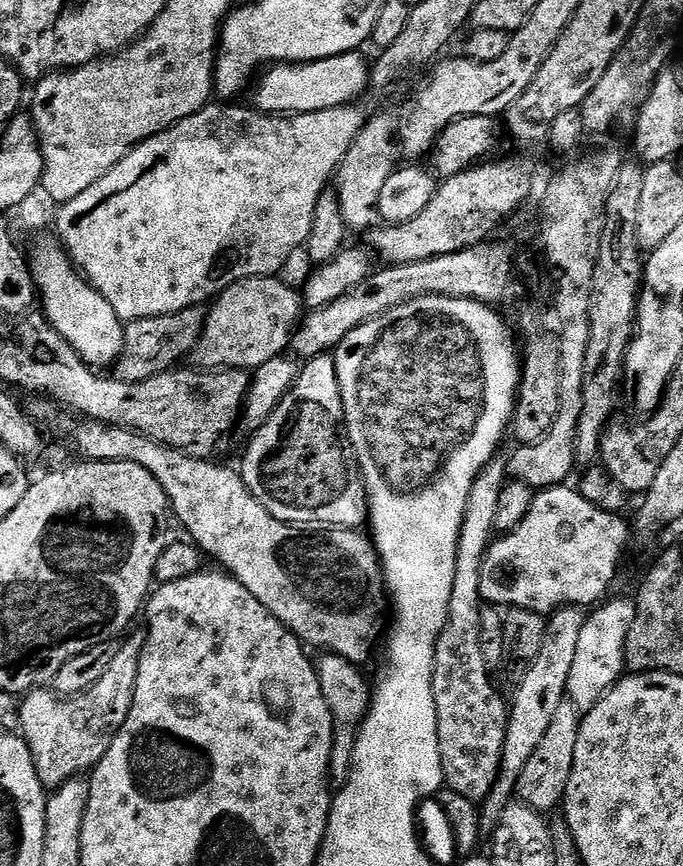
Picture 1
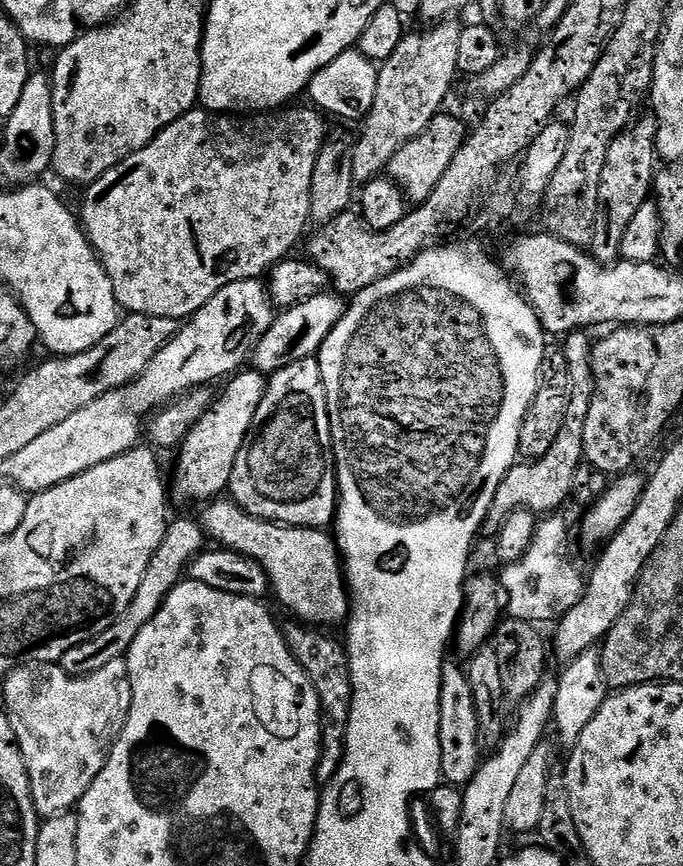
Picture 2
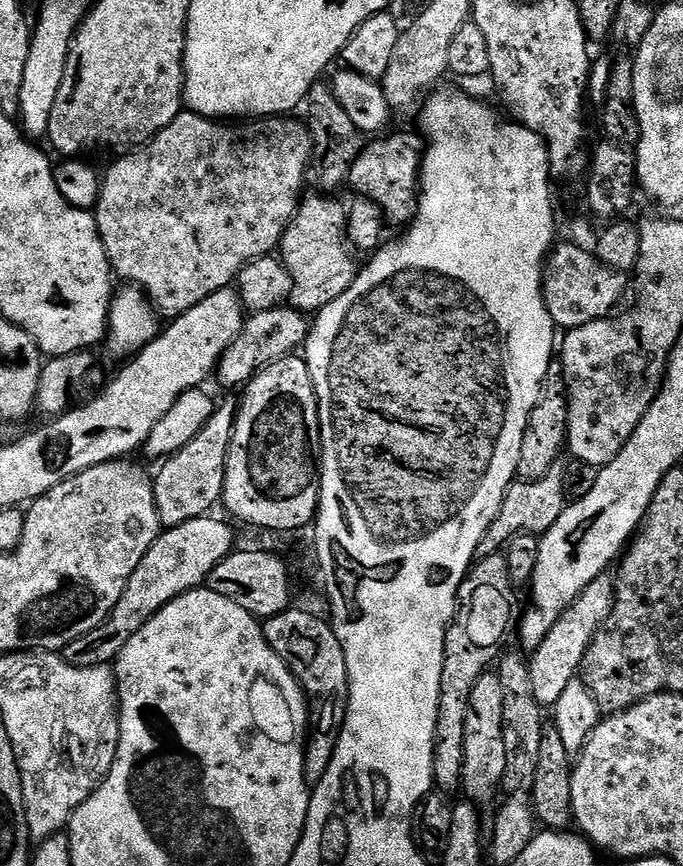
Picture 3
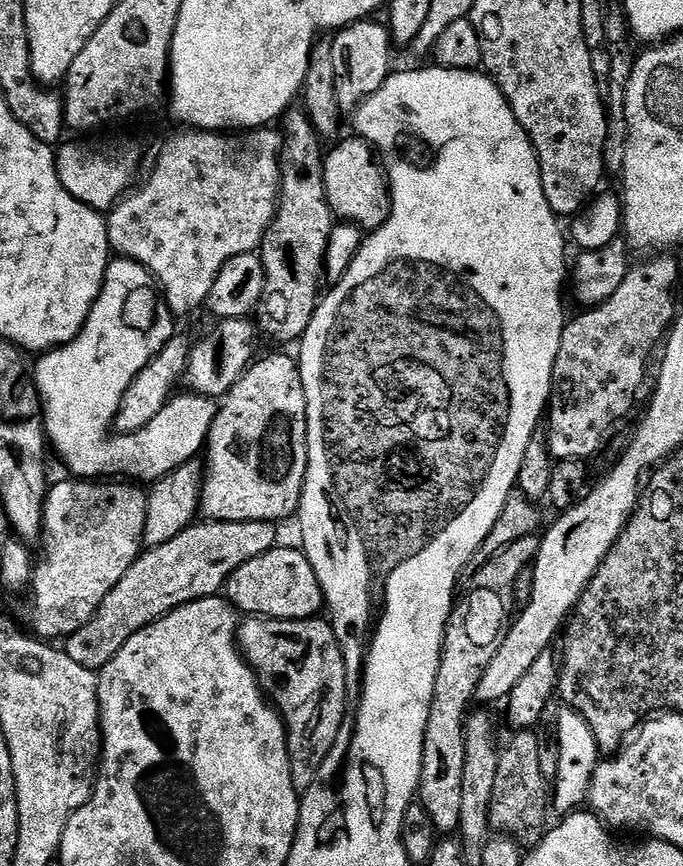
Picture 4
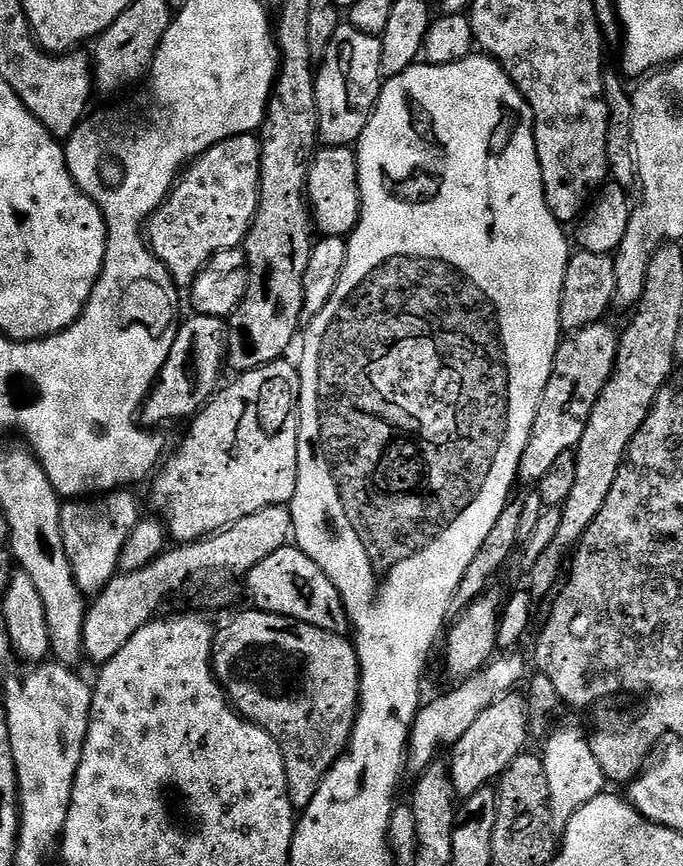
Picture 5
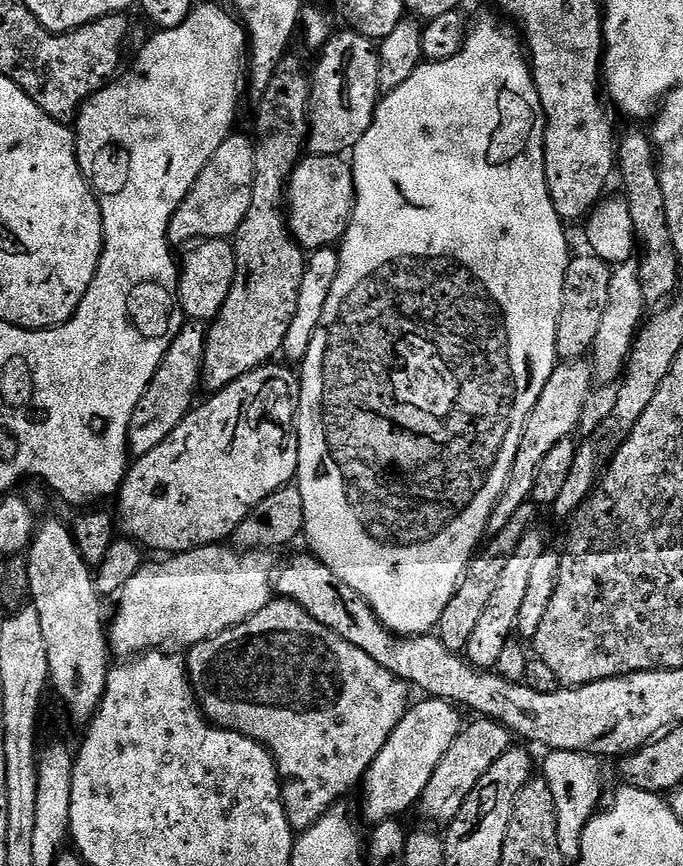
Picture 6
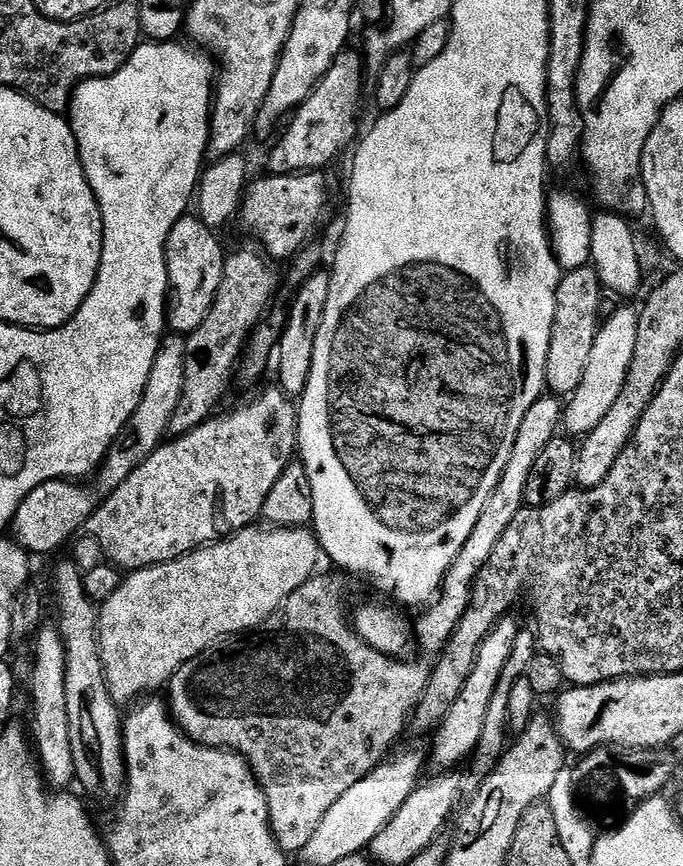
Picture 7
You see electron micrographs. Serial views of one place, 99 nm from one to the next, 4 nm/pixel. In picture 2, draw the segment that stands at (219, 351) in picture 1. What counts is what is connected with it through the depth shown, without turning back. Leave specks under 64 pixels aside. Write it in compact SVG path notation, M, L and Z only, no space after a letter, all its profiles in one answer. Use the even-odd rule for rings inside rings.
M259 279L230 282L230 286L222 286L222 290L218 290L218 294L214 294L214 298L210 298L210 302L202 306L202 310L188 317L176 336L154 356L154 362L150 362L148 369L133 384L102 394L102 398L90 402L90 406L82 406L82 410L70 414L66 422L58 422L58 426L53 426L46 430L46 434L34 438L30 446L18 450L18 454L14 454L2 465L2 472L8 475L5 477L17 488L35 494L50 490L102 462L124 456L141 443L146 418L157 410L179 400L193 388L212 386L215 380L223 381L241 371L251 361L252 353L255 352L262 334L270 330L273 319L274 305L268 298L267 287Z

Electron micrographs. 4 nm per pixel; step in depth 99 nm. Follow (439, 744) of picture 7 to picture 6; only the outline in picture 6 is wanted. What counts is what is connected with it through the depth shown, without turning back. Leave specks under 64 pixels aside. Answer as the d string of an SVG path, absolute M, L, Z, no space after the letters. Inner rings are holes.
M535 530L524 532L510 558L506 562L506 570L502 570L502 578L498 582L498 590L494 590L494 598L490 598L490 606L486 606L481 621L470 634L470 642L466 649L466 660L476 669L492 670L502 655L506 644L513 639L517 631L518 614L522 610L522 602L526 599L526 590L530 587L530 578L538 558L546 550L544 536Z

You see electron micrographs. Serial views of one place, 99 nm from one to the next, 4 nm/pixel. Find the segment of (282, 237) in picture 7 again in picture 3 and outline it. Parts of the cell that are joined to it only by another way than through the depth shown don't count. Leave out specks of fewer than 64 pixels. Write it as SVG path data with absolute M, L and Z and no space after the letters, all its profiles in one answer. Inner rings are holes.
M396 132L385 140L376 140L365 146L358 154L348 175L348 184L356 196L373 200L384 211L389 225L411 225L420 205L420 166L425 141L412 132Z

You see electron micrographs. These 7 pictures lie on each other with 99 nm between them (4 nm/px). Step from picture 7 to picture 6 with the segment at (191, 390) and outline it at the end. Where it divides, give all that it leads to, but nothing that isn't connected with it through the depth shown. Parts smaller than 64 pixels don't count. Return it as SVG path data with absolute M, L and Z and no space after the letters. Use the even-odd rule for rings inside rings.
M286 54L282 58L274 78L270 78L270 86L266 86L266 90L258 96L260 105L256 108L254 182L250 210L246 210L246 218L242 218L242 226L238 226L234 237L234 282L230 286L230 294L226 294L226 302L222 302L222 310L218 310L206 328L208 338L200 382L212 394L221 392L230 386L230 382L250 374L254 369L265 367L271 361L268 360L271 356L279 357L286 342L286 333L290 331L290 322L294 319L294 310L298 310L298 290L302 286L306 253L292 239L292 232L288 228L286 193L288 180L300 163L308 143L308 107L312 105L312 81L309 69L304 69L303 62L292 55Z

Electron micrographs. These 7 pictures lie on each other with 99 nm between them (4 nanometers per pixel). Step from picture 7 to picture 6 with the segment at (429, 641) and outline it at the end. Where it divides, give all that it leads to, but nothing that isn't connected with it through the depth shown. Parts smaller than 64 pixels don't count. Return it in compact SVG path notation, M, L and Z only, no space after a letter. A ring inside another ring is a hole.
M587 359L565 360L557 363L550 374L550 382L538 394L538 402L534 402L534 410L530 410L530 418L526 418L526 426L522 430L522 442L518 442L518 454L514 454L514 466L508 475L508 485L498 498L494 510L488 519L487 535L498 535L510 523L510 518L518 514L523 504L529 503L534 490L534 474L538 474L538 465L546 453L558 442L569 439L572 431L580 424L584 416L584 407L588 404L588 395L594 387L592 365Z

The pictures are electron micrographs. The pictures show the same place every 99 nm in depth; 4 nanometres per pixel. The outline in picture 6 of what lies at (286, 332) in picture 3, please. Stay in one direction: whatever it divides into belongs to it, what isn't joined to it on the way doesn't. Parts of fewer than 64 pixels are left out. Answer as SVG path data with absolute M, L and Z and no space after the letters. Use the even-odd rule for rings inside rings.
M185 322L178 330L174 342L170 342L170 350L166 350L166 358L158 366L150 386L146 386L146 394L142 394L142 402L134 406L134 414L128 427L128 450L133 457L139 458L150 454L154 446L159 446L174 434L176 427L187 418L197 403L196 391L201 391L200 375L202 362L206 354L208 334L205 325L200 322Z

